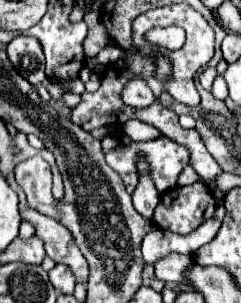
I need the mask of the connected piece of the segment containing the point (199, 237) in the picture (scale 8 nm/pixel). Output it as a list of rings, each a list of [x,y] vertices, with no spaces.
[[[219,205],[211,220],[203,222],[203,226],[199,226],[195,232],[187,236],[163,232],[163,230],[151,230],[149,234],[145,234],[143,244],[141,244],[145,264],[155,264],[159,258],[163,258],[169,252],[181,252],[181,254],[193,256],[195,250],[199,250],[199,246],[205,246],[215,238],[224,216],[225,208]]]

